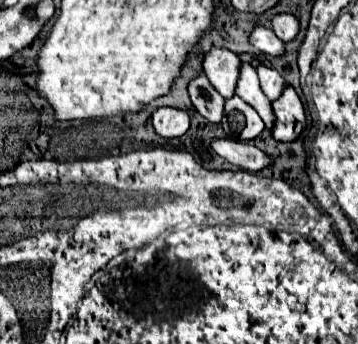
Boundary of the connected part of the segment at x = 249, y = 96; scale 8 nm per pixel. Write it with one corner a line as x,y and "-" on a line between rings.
241,62
241,66
239,66
239,80
237,80
235,94
239,98
243,98
247,104
251,104
257,110
257,114
263,118
265,126
271,130
273,112
269,110
269,100
265,98
265,94
259,88
255,68
251,64
247,64
247,62

